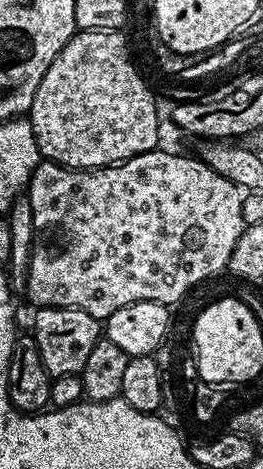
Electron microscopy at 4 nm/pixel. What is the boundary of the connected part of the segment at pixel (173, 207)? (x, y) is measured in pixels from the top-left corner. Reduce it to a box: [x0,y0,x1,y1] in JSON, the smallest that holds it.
[25,151,247,322]

